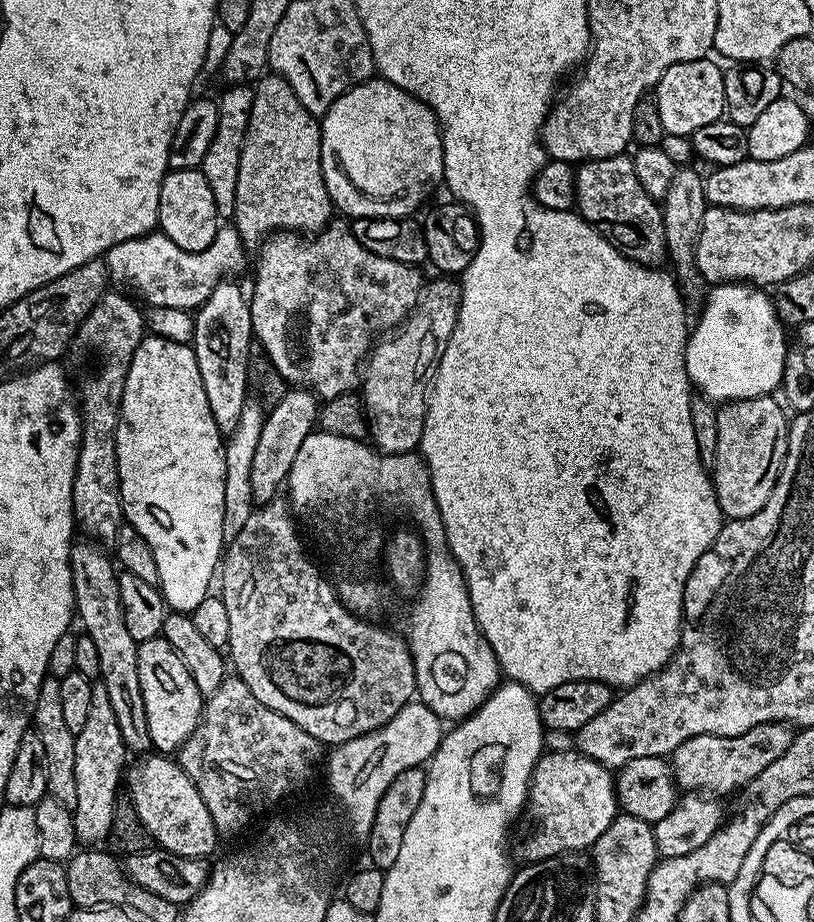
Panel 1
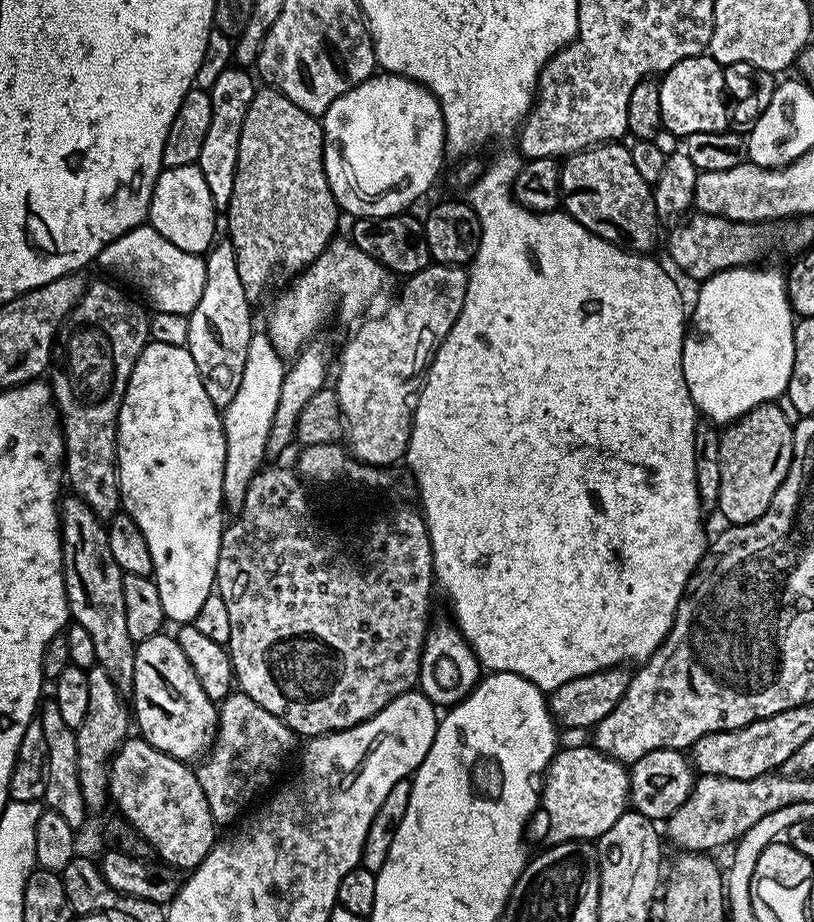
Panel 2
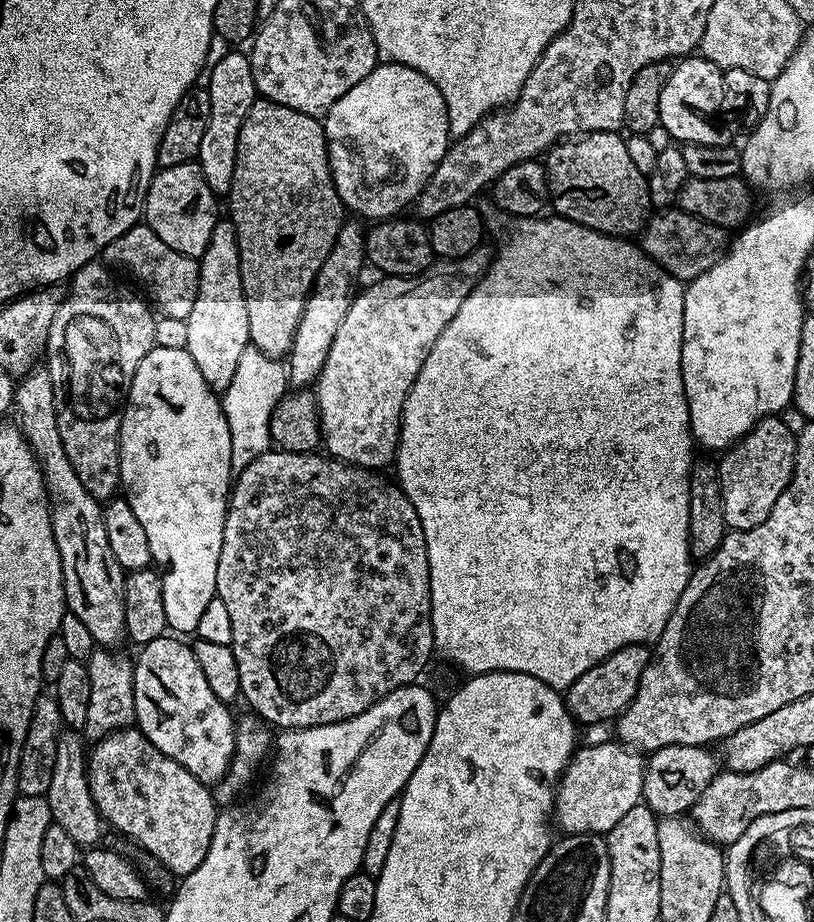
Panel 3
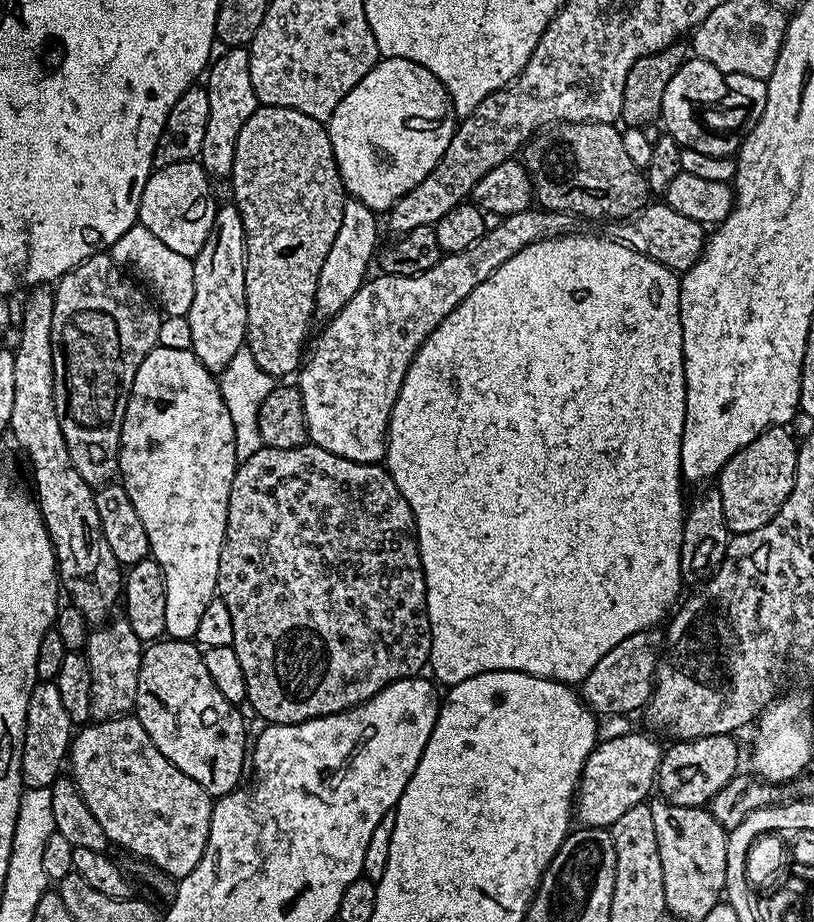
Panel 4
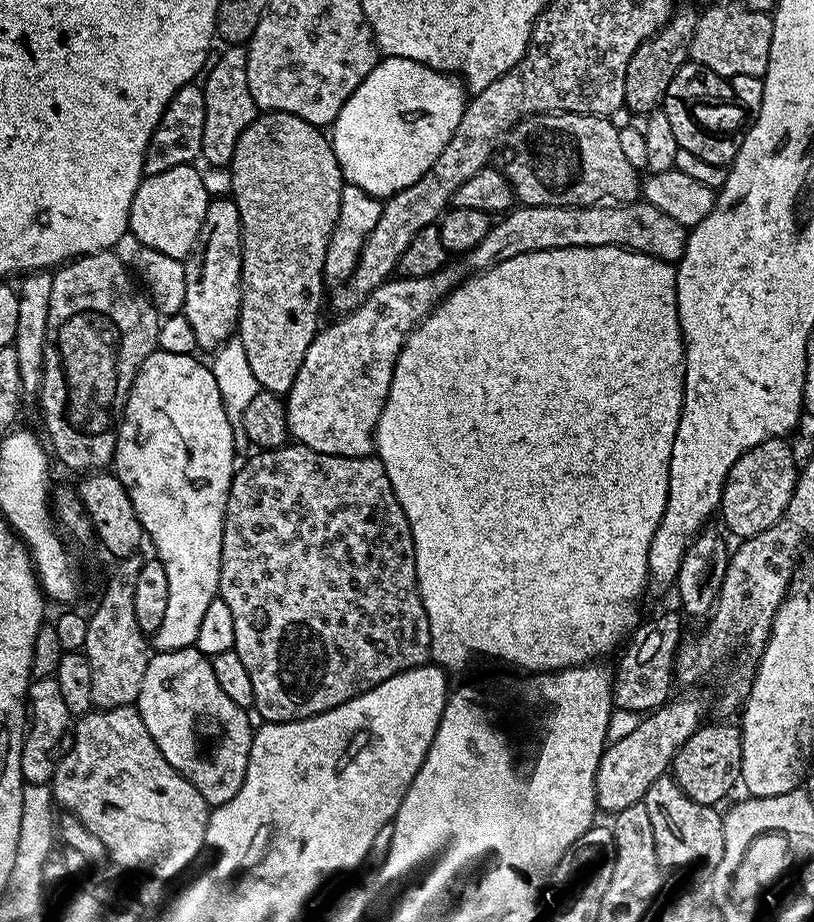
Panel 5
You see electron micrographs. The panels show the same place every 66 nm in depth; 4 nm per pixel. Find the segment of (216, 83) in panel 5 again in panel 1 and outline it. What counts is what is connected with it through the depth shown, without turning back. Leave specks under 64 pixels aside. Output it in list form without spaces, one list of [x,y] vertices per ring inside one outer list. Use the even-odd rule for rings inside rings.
[[[251,83],[234,84],[223,90],[225,92],[216,100],[218,130],[214,130],[214,142],[210,142],[210,150],[206,150],[206,158],[202,158],[199,169],[206,178],[206,186],[210,186],[210,194],[214,194],[217,217],[231,218],[234,214],[234,198],[238,198],[238,162],[242,162],[242,146],[256,90]]]

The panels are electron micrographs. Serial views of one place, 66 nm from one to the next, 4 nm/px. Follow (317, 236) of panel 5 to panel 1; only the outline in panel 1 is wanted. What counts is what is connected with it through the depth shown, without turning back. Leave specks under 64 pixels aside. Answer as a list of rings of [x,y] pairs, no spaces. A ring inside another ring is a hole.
[[[265,74],[255,81],[254,87],[256,93],[250,106],[250,122],[242,146],[242,162],[238,162],[238,198],[234,198],[234,214],[231,217],[248,250],[259,249],[267,237],[277,232],[321,232],[328,227],[334,213],[322,170],[321,121],[311,116],[302,102],[298,102],[298,94],[294,94],[282,76]]]

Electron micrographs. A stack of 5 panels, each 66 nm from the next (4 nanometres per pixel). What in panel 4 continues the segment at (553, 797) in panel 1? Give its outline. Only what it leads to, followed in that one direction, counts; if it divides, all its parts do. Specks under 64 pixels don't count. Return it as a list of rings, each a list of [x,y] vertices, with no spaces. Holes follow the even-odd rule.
[[[624,732],[609,740],[601,739],[596,749],[588,755],[584,771],[580,773],[580,787],[574,797],[574,816],[583,827],[611,829],[612,824],[618,822],[626,810],[630,810],[630,806],[638,806],[649,799],[648,791],[653,791],[656,771],[660,768],[662,744],[656,741],[659,739],[655,735],[644,732]]]

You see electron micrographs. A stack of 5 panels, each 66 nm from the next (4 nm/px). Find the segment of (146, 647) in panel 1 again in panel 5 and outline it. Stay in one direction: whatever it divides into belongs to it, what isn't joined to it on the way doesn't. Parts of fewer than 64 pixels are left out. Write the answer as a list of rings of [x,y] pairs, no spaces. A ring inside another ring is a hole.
[[[194,646],[169,652],[153,651],[148,657],[146,674],[142,674],[142,690],[134,707],[142,722],[146,722],[146,730],[150,730],[150,738],[154,738],[166,762],[170,762],[174,770],[181,772],[192,783],[194,790],[206,798],[209,806],[230,802],[230,798],[238,794],[246,778],[254,724],[248,721],[249,713],[245,709],[226,698],[222,686],[218,686],[218,678],[214,678],[209,657]]]

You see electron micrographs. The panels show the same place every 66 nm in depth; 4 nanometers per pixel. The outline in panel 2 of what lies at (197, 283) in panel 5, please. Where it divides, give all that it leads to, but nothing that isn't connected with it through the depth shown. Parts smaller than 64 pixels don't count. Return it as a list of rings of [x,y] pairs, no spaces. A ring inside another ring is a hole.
[[[213,243],[206,256],[206,290],[202,290],[198,306],[194,306],[188,317],[186,347],[194,358],[194,366],[198,366],[198,374],[202,378],[202,386],[206,386],[210,402],[223,410],[230,406],[230,402],[234,402],[234,394],[238,394],[238,386],[242,386],[242,370],[246,370],[246,350],[250,346],[254,325],[253,305],[242,286],[242,278],[238,278],[232,245],[220,243]]]

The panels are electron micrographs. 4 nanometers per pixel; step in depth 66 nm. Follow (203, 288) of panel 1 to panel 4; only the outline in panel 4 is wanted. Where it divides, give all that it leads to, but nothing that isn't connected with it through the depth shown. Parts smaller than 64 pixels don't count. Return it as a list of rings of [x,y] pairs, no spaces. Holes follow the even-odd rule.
[[[139,222],[130,230],[126,230],[126,234],[122,234],[122,238],[118,238],[118,242],[112,244],[110,255],[112,261],[120,269],[127,273],[129,277],[135,278],[147,289],[151,299],[167,315],[188,315],[190,306],[194,302],[193,257],[183,256],[182,254],[177,254],[174,250],[170,250],[170,246],[158,242],[158,238],[154,238],[154,234],[150,234],[150,230],[146,230]]]

